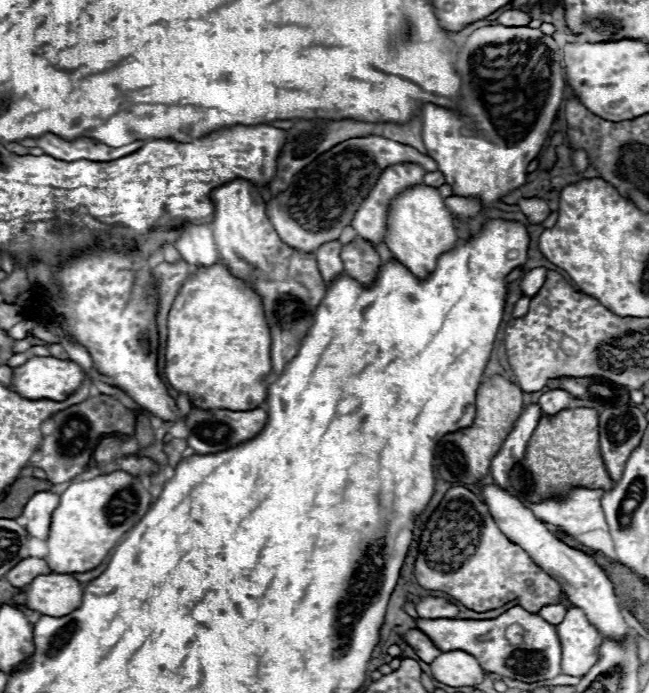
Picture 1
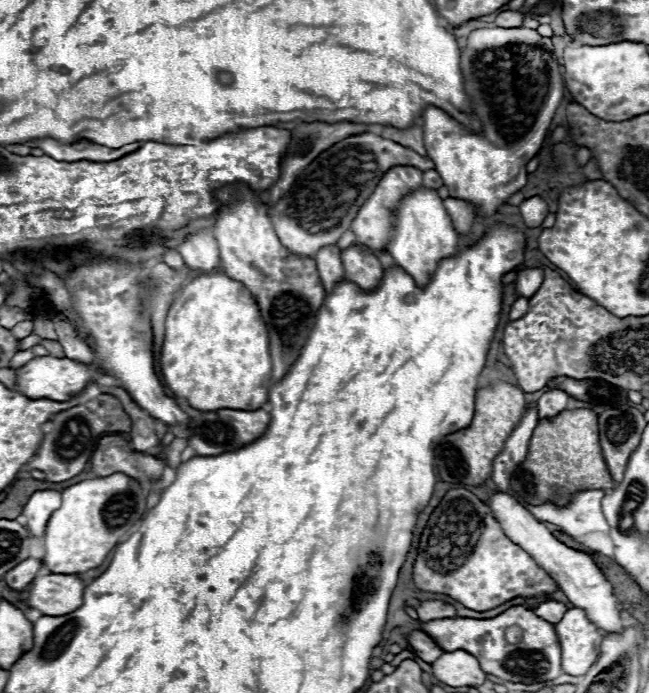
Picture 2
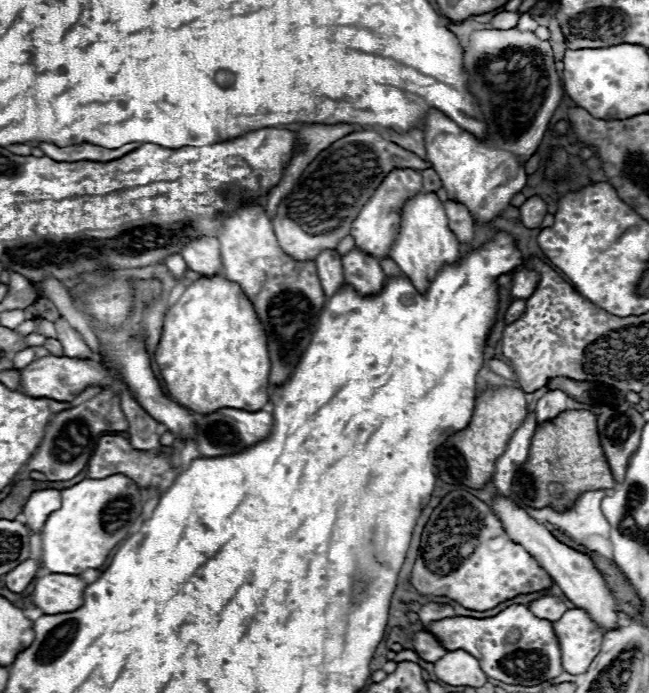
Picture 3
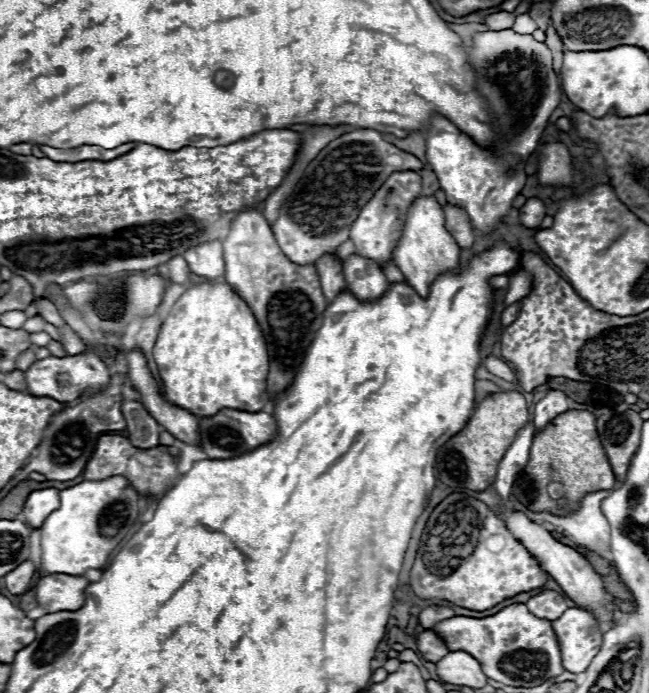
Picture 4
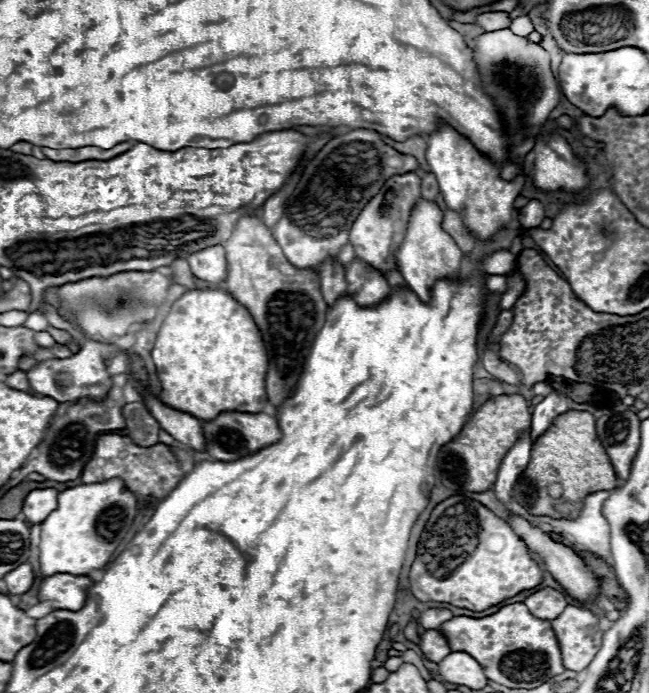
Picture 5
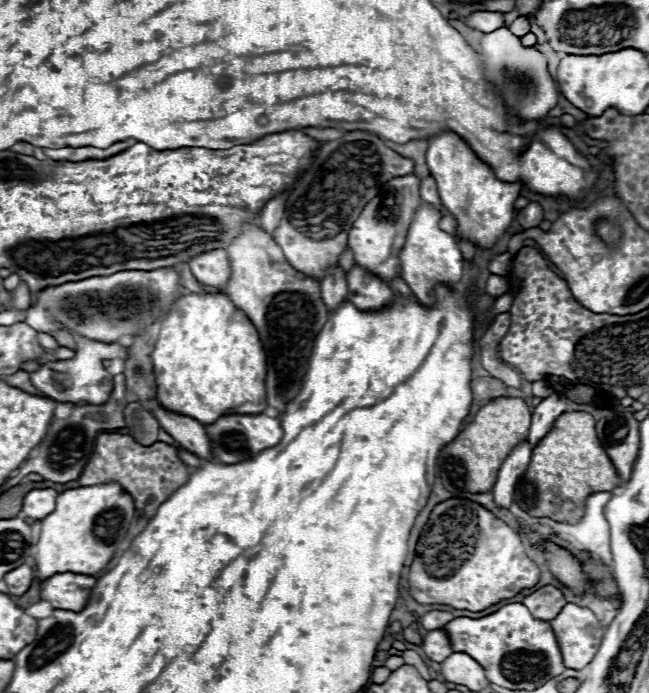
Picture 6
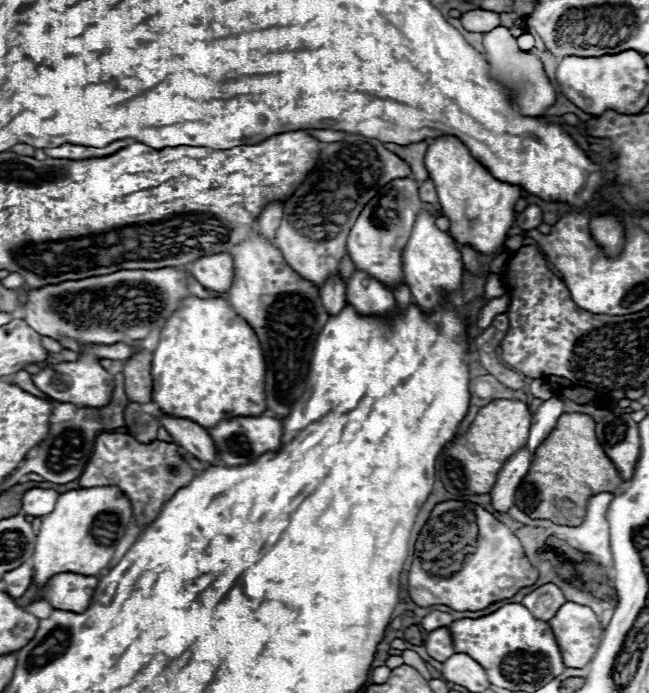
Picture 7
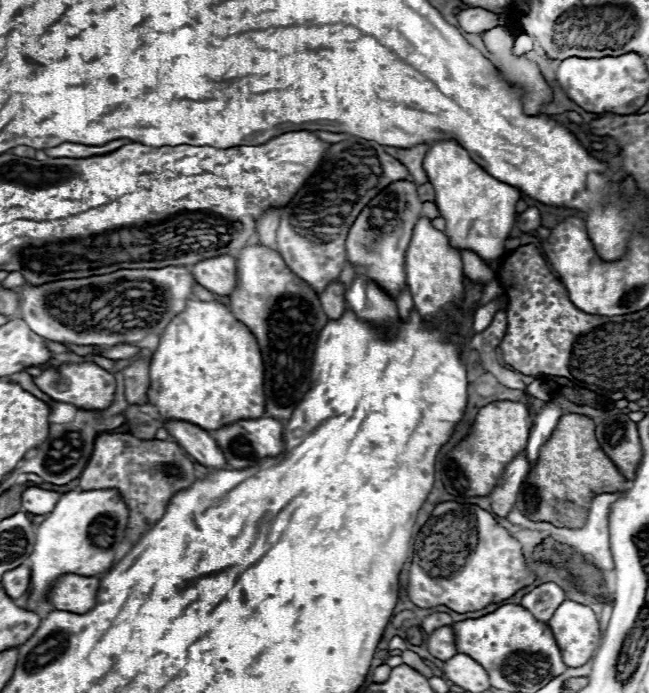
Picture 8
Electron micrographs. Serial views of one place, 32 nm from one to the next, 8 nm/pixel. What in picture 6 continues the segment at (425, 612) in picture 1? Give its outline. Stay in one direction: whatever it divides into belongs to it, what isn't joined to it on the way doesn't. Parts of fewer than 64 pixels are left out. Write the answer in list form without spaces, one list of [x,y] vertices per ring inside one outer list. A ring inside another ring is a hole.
[[[432,610],[428,614],[424,614],[420,618],[420,624],[424,630],[438,630],[442,626],[446,626],[454,616],[450,612],[442,612],[442,610]]]

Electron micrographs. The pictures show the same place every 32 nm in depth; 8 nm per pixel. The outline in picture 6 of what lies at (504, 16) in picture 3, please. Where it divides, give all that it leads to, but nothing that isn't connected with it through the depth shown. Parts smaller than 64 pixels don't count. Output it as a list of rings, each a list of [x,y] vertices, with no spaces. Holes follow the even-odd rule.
[[[472,12],[464,24],[480,32],[492,32],[496,28],[502,28],[504,20],[500,12]]]

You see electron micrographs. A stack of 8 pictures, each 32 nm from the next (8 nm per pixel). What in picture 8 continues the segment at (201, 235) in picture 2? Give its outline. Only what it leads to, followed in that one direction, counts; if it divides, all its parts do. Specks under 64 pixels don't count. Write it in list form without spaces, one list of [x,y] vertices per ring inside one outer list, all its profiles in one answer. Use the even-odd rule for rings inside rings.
[[[232,256],[202,260],[192,266],[192,274],[200,286],[220,298],[230,298],[232,290],[236,290],[236,260]]]

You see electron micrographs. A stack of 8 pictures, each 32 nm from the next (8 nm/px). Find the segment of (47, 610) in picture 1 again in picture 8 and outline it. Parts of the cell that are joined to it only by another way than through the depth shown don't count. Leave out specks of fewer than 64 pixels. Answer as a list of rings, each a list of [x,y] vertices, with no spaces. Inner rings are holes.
[[[62,576],[50,592],[50,602],[56,610],[86,614],[96,604],[96,590],[100,580],[96,576]]]

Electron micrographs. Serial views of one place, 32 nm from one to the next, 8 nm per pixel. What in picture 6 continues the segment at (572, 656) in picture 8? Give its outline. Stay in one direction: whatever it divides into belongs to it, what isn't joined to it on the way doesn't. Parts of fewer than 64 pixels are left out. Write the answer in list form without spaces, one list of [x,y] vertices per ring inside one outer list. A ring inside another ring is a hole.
[[[568,602],[550,622],[552,630],[556,630],[556,640],[560,642],[564,666],[582,670],[590,664],[604,634],[594,612]]]

